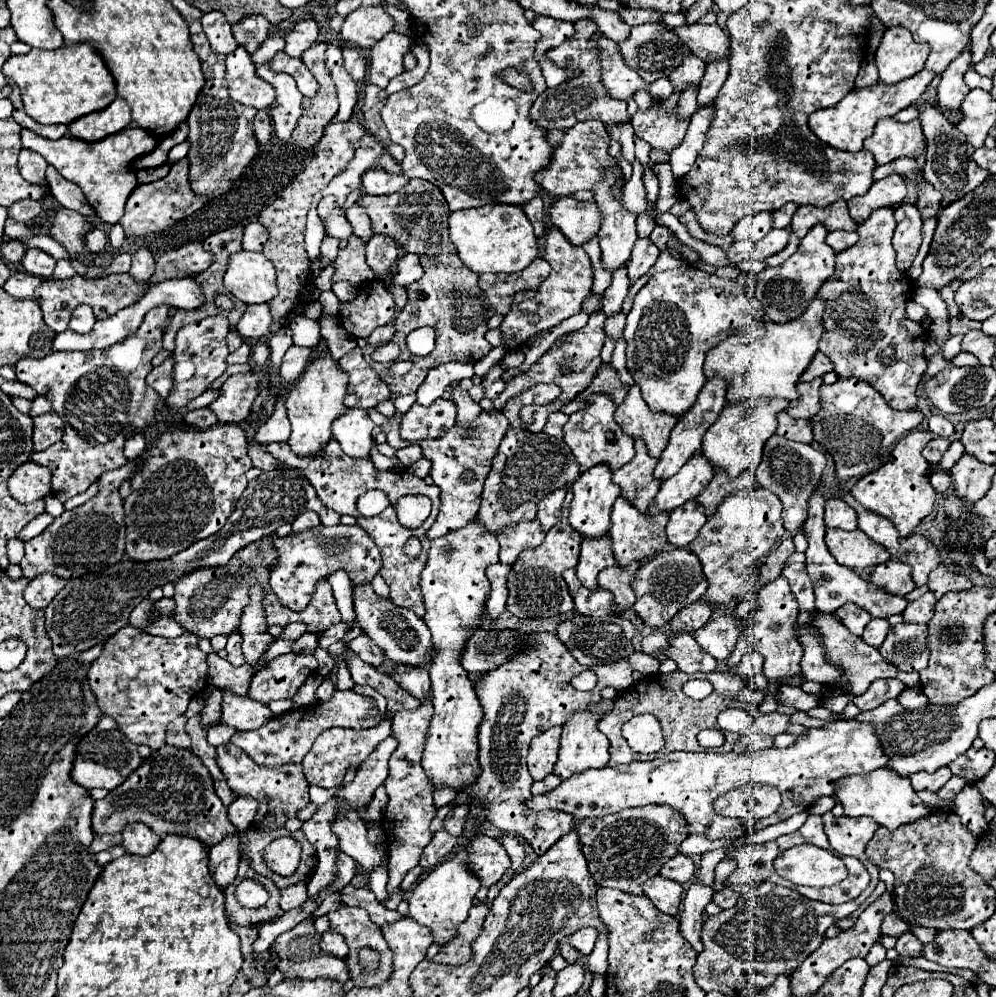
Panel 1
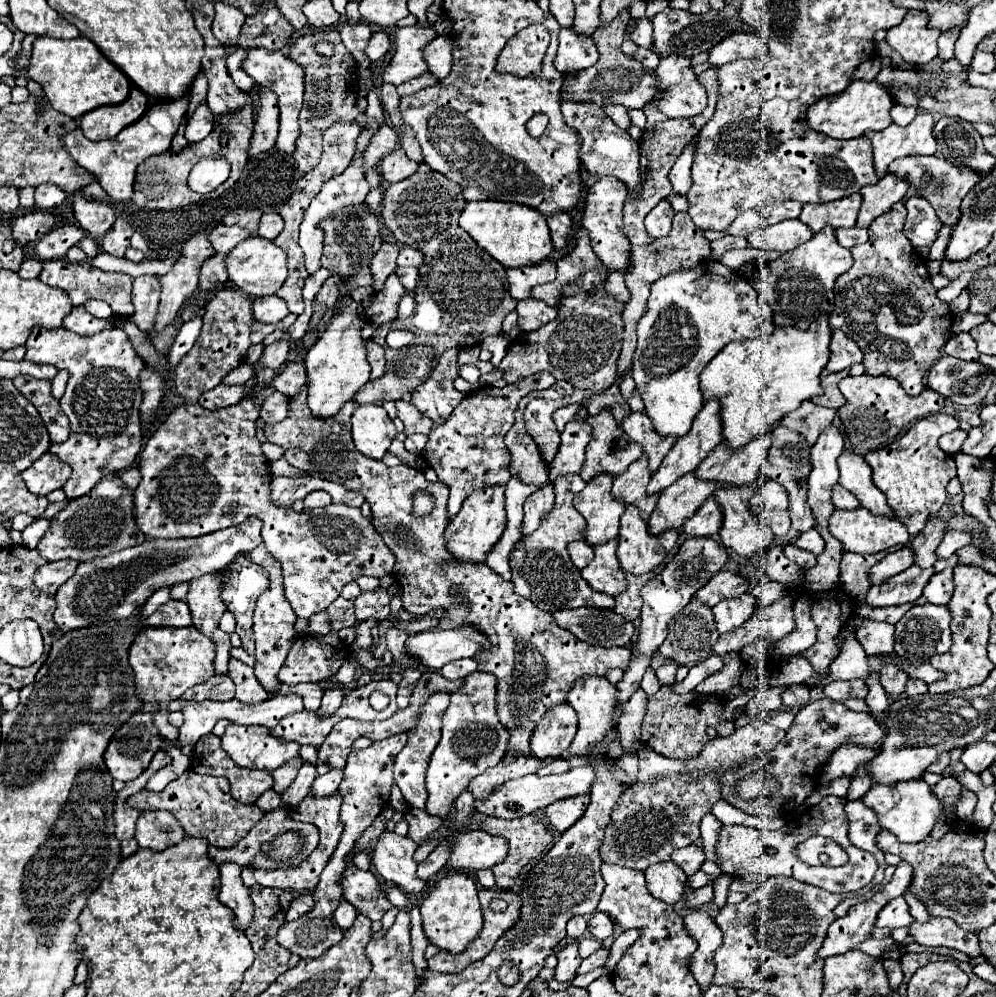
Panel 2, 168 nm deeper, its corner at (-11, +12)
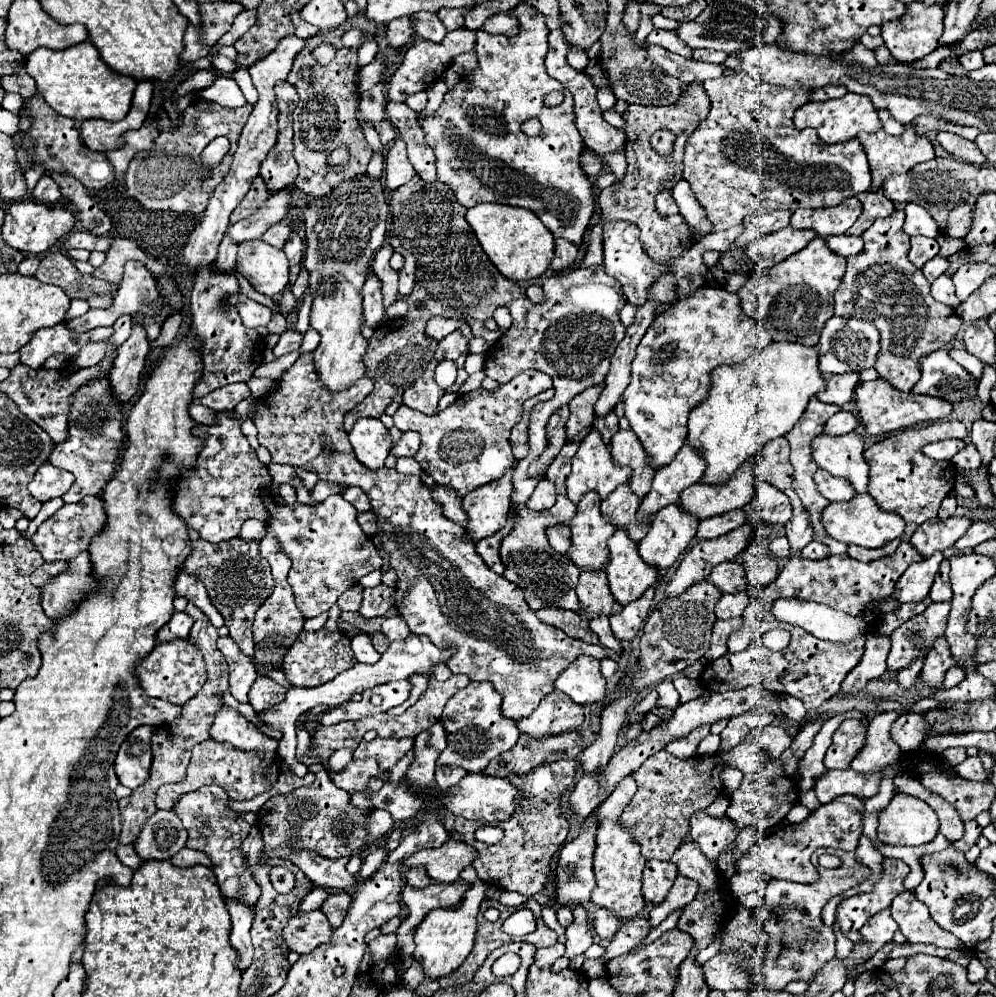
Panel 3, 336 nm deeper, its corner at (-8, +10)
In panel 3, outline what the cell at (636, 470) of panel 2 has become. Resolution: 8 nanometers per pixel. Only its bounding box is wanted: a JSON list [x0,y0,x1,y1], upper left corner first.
[602,482,648,540]

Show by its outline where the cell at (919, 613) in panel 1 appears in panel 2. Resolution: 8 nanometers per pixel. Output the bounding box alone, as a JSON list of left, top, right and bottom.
[923,568,953,604]

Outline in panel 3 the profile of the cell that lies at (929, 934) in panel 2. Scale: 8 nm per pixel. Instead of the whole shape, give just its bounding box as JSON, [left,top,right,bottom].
[892,892,964,948]

